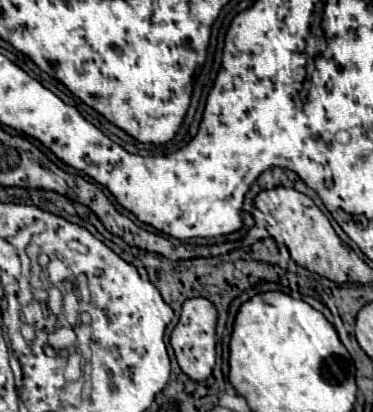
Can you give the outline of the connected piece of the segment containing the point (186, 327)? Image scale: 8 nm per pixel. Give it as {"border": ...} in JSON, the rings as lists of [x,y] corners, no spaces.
{"border":[[[193,297],[183,303],[179,323],[171,333],[171,347],[175,351],[181,371],[197,383],[205,381],[215,367],[215,325],[217,325],[215,307],[203,297]]]}

